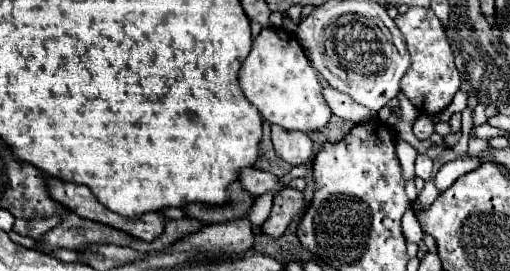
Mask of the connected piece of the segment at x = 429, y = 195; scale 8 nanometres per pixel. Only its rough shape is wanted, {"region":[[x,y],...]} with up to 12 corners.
{"region":[[432,180],[426,182],[418,194],[418,202],[428,208],[436,198],[438,190]]}

